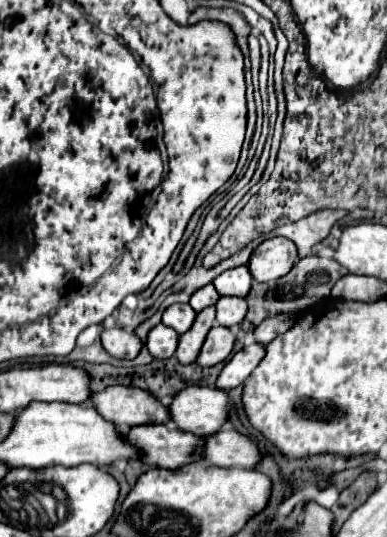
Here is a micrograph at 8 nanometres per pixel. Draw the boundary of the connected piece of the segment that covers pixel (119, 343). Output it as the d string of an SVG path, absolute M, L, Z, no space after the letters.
M123 328L103 330L101 344L113 358L135 358L143 346L135 334L129 334Z

